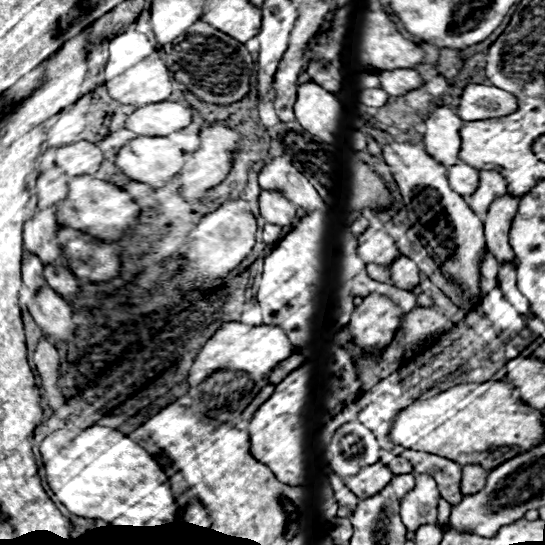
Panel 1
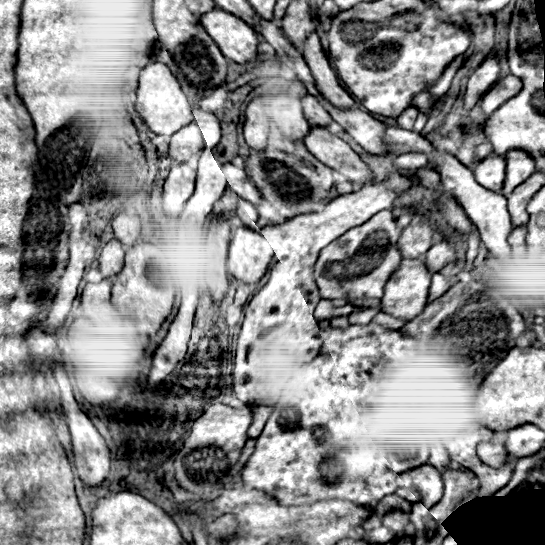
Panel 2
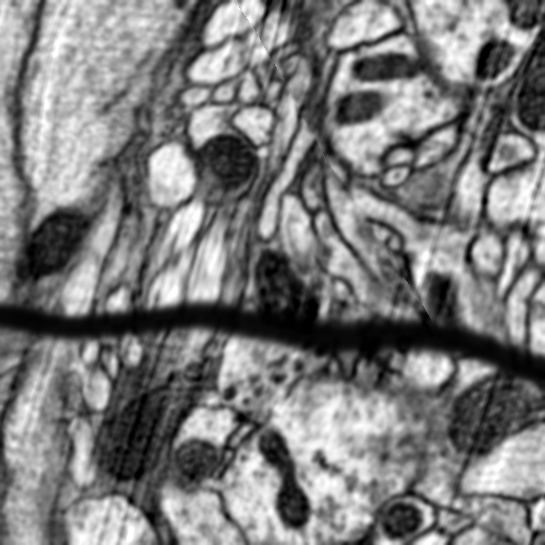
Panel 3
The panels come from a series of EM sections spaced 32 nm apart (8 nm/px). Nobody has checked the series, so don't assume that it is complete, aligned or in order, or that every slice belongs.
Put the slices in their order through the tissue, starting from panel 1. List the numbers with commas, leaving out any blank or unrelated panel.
1, 3, 2

